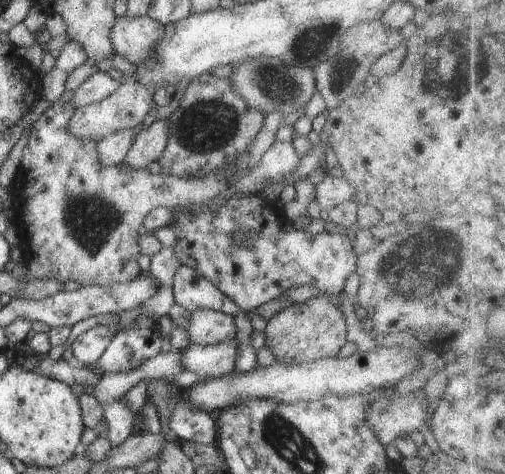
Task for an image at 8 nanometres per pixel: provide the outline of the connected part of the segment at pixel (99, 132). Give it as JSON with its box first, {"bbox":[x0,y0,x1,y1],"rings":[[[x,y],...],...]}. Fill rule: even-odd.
{"bbox":[65,81,154,139],"rings":[[[121,81],[119,87],[101,101],[75,108],[65,130],[80,139],[100,139],[118,131],[132,129],[154,107],[151,94],[143,85]]]}

